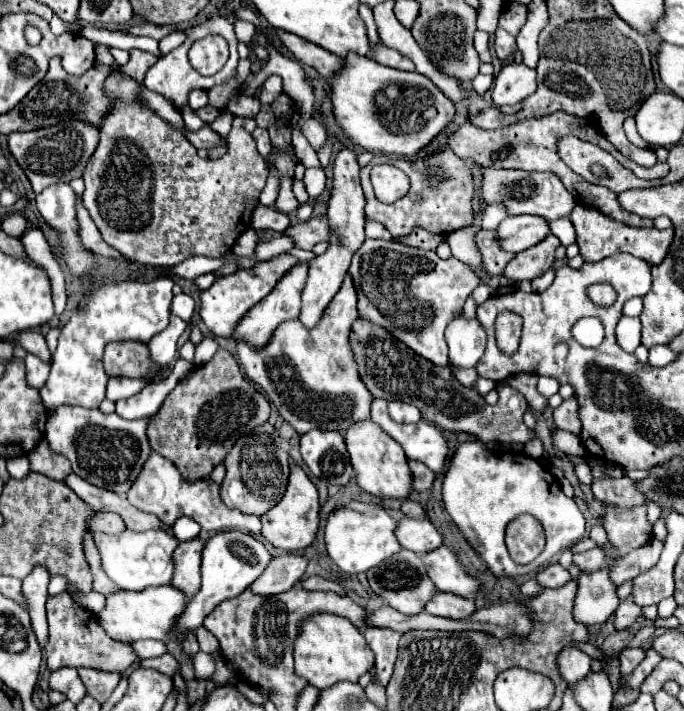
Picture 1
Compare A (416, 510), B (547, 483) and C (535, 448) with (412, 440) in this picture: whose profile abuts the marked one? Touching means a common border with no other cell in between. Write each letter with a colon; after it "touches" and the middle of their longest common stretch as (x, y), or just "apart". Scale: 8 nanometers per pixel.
A: apart
B: touches (447, 463)
C: apart

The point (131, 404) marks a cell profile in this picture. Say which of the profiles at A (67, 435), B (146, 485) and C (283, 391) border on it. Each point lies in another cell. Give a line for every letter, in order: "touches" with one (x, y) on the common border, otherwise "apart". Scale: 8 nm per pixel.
A: touches (130, 419)
B: apart
C: apart

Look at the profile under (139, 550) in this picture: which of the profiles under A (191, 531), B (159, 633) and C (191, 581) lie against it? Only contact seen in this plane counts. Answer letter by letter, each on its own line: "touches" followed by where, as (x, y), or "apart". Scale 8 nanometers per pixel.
A: touches (175, 536)
B: touches (145, 588)
C: touches (173, 563)

